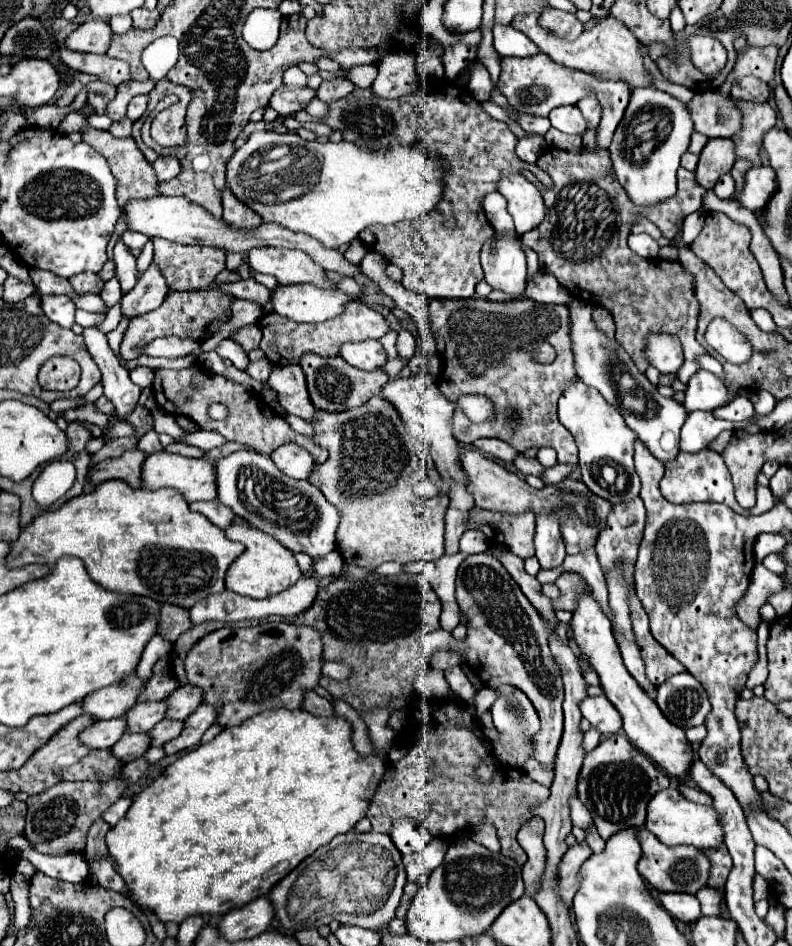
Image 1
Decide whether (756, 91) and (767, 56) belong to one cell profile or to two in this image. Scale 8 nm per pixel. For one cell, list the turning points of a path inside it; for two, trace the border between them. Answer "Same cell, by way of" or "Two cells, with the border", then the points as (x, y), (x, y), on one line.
Two cells, with the border (730, 95), (734, 82), (748, 76), (759, 78), (762, 82), (772, 85)

